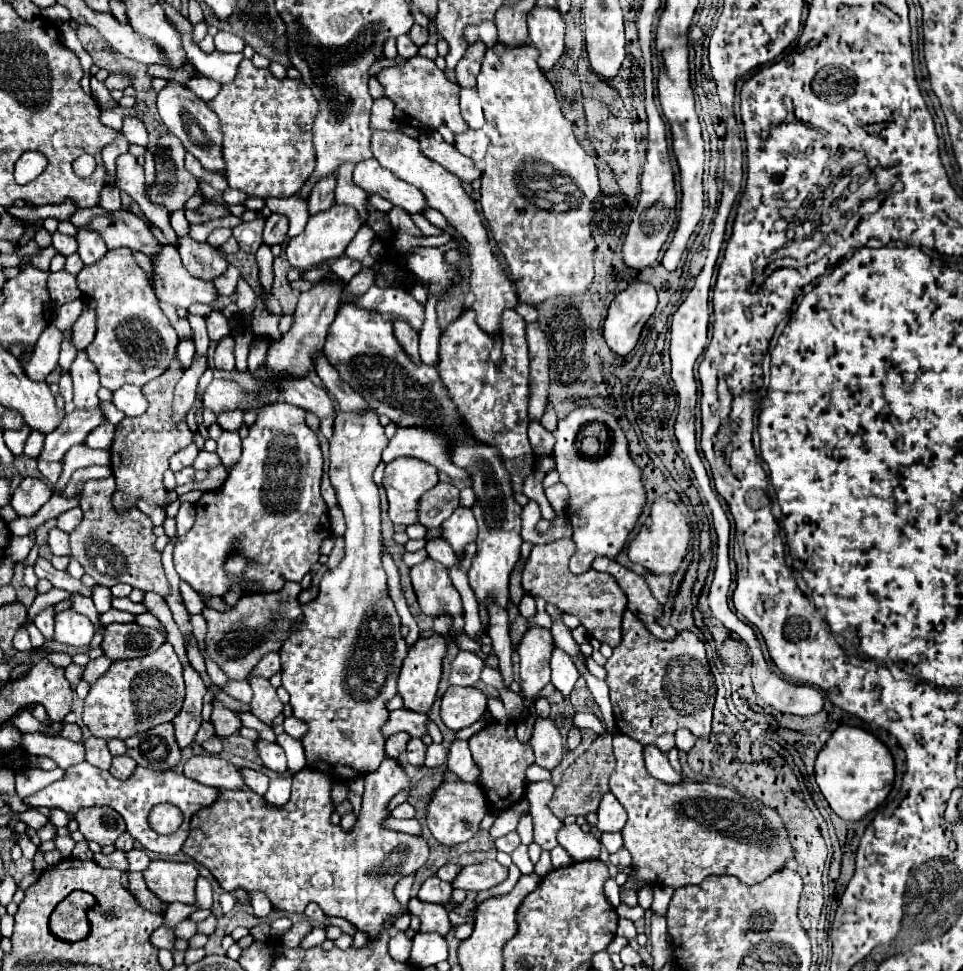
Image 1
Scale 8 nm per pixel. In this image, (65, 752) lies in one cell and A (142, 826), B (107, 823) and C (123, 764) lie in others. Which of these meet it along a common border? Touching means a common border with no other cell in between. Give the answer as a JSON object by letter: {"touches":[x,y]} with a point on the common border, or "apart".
{"A":{"touches":[74,765]},"B":"apart","C":"apart"}

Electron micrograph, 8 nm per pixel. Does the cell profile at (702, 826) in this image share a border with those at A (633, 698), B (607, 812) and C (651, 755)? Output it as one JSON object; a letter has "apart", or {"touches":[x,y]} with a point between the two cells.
{"A":{"touches":[631,737]},"B":{"touches":[622,806]},"C":{"touches":[652,775]}}

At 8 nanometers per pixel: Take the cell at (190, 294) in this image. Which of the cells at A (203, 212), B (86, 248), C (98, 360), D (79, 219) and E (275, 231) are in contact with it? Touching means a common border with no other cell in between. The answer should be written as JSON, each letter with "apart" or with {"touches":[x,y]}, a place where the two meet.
{"A":"apart","B":"apart","C":{"touches":[153,291]},"D":{"touches":[157,252]},"E":"apart"}

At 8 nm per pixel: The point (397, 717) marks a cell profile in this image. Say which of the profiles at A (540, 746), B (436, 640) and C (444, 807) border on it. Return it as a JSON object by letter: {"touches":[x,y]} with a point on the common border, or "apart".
{"A":"apart","B":{"touches":[414,710]},"C":"apart"}

